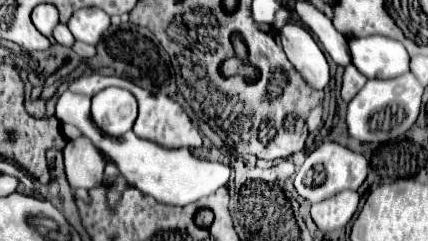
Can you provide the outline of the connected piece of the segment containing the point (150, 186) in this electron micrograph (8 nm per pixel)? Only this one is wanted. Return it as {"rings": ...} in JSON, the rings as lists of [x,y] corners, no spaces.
{"rings":[[[65,91],[59,101],[57,101],[57,119],[61,123],[73,123],[79,127],[85,137],[93,141],[97,149],[107,153],[107,157],[119,167],[127,183],[141,193],[157,199],[159,203],[165,205],[189,205],[195,203],[211,193],[215,193],[219,187],[225,187],[231,177],[231,167],[215,161],[205,161],[199,157],[193,157],[189,149],[165,149],[159,147],[157,143],[149,143],[145,139],[139,139],[133,131],[127,131],[123,137],[115,139],[105,135],[91,119],[89,113],[89,103],[91,99],[85,95],[77,95],[71,91]]]}

